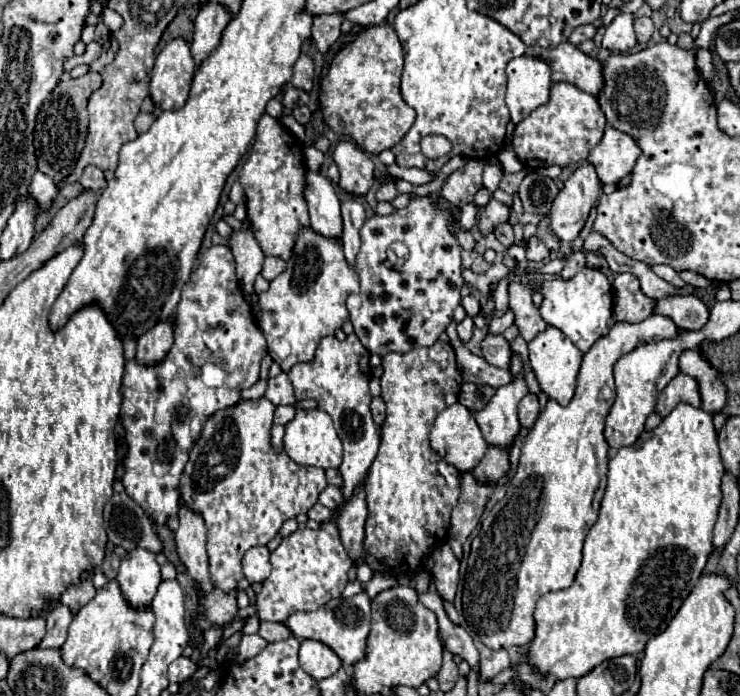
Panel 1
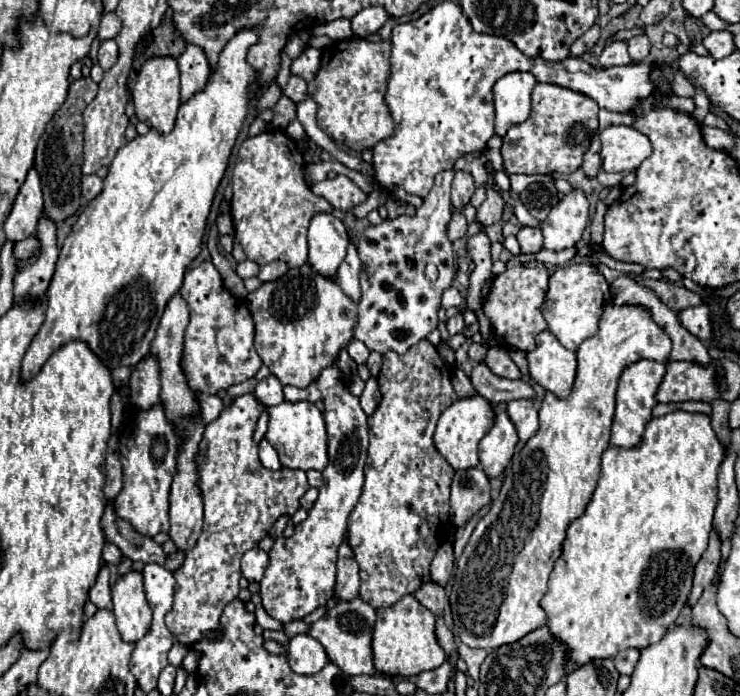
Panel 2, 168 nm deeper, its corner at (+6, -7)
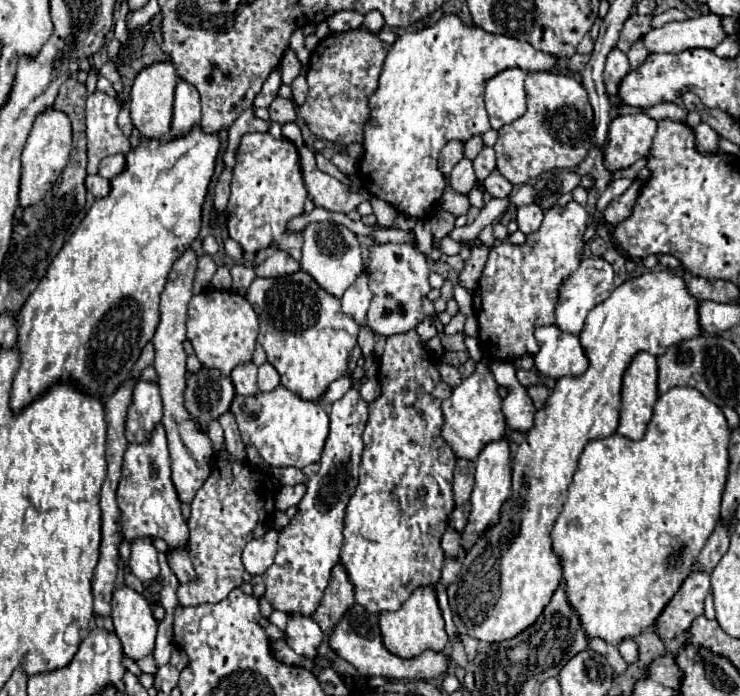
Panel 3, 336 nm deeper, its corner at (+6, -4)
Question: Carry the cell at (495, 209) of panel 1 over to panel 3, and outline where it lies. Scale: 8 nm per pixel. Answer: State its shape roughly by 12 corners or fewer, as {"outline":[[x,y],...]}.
{"outline":[[497,170],[485,180],[483,188],[493,198],[507,198],[513,190]]}

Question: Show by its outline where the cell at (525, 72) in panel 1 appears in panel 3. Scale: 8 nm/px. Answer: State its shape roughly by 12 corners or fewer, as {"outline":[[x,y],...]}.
{"outline":[[521,68],[487,82],[485,108],[493,130],[527,110]]}

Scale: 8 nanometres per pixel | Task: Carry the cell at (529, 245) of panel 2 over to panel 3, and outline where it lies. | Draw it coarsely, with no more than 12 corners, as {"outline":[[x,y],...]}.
{"outline":[[535,204],[517,208],[523,234],[537,232],[543,210]]}

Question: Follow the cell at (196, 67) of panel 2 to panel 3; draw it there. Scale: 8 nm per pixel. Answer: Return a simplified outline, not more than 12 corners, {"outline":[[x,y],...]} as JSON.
{"outline":[[179,80],[169,138],[201,118],[197,88]]}

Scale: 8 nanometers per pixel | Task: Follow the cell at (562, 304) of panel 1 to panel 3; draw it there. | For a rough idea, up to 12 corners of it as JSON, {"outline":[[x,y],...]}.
{"outline":[[581,260],[559,286],[555,326],[579,336],[615,290],[607,260]]}

